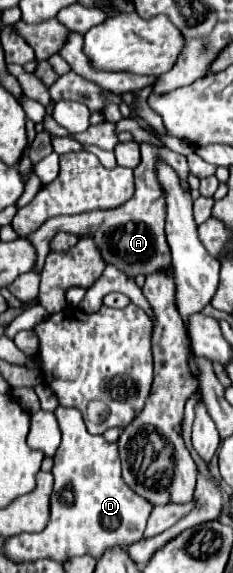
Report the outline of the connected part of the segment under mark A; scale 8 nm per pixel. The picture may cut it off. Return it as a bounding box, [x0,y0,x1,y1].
[30,142,190,278]

